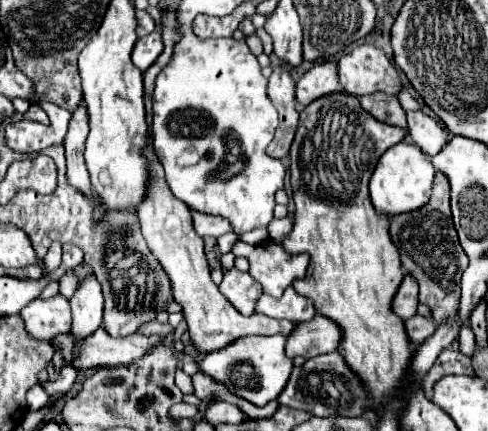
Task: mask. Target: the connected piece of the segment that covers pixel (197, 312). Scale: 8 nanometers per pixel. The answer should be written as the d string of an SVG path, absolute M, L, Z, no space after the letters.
M148 125L148 145L142 155L152 167L152 173L150 173L152 183L150 183L150 189L146 191L148 195L146 203L142 201L142 207L138 207L138 217L142 225L142 235L152 255L160 261L166 275L170 277L174 301L178 301L184 307L184 317L186 317L188 331L190 331L196 351L206 355L210 351L224 349L232 345L234 341L248 337L248 335L274 335L274 333L288 335L296 327L294 323L278 321L266 315L258 315L258 313L244 317L226 301L226 297L222 297L222 293L218 291L218 285L210 277L210 267L208 267L208 259L204 253L204 241L192 225L190 207L170 193L164 181L164 169L152 149L150 139L152 139L152 129Z

